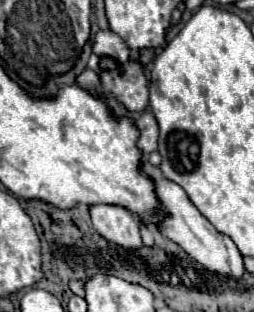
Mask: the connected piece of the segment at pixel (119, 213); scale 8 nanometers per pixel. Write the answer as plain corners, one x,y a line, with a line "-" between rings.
92,204
88,206
92,224
100,236
122,246
122,248
140,248
142,238
138,230
138,218
122,206
112,204

